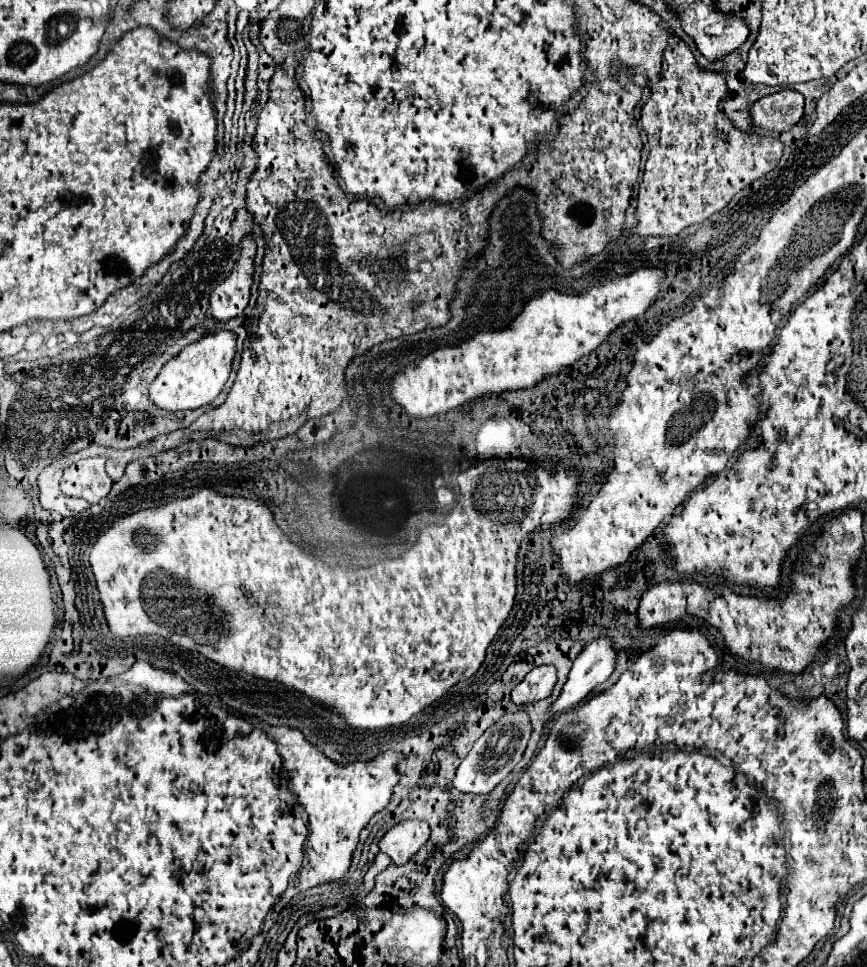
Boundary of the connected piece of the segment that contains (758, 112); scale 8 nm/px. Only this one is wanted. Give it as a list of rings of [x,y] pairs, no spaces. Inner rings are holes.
[[[782,89],[756,101],[750,111],[758,127],[768,131],[788,131],[802,119],[804,97],[798,91]]]

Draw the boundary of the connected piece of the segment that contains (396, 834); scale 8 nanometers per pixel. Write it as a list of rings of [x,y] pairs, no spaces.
[[[402,821],[380,839],[380,851],[386,853],[394,865],[404,865],[430,839],[426,821]]]

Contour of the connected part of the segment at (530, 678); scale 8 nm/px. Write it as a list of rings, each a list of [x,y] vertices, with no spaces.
[[[540,665],[534,667],[514,689],[512,689],[512,703],[514,705],[528,705],[550,697],[552,687],[556,683],[556,667]]]

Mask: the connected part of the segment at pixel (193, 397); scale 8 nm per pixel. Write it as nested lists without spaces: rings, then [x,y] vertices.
[[[220,331],[196,343],[186,345],[182,353],[172,361],[168,361],[162,367],[160,375],[150,383],[150,399],[160,409],[168,409],[168,411],[198,409],[210,405],[218,397],[230,375],[234,349],[236,349],[236,335],[230,331]]]

